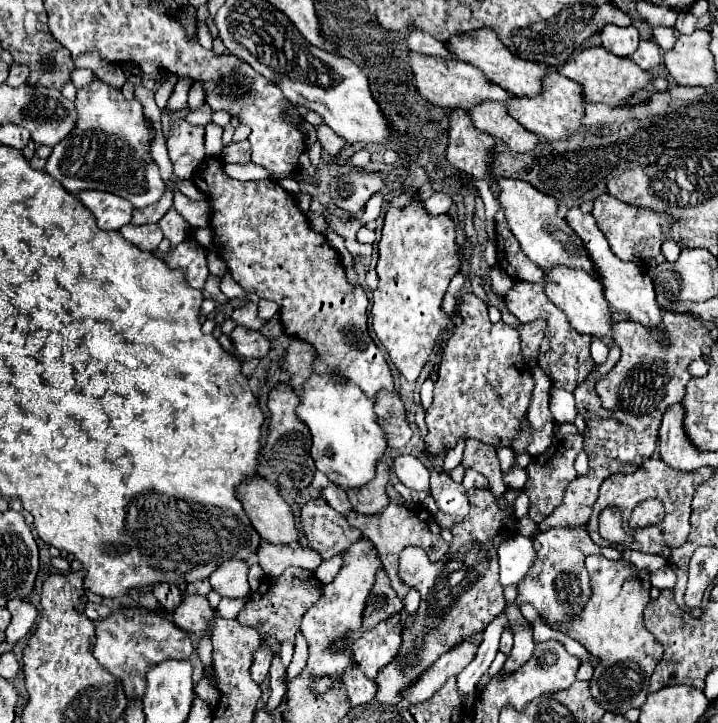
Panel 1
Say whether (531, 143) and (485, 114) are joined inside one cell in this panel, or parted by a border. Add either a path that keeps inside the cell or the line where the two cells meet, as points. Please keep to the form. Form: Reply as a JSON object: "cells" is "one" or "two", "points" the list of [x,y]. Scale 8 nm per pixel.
{"cells":"one","points":[[506,129]]}

